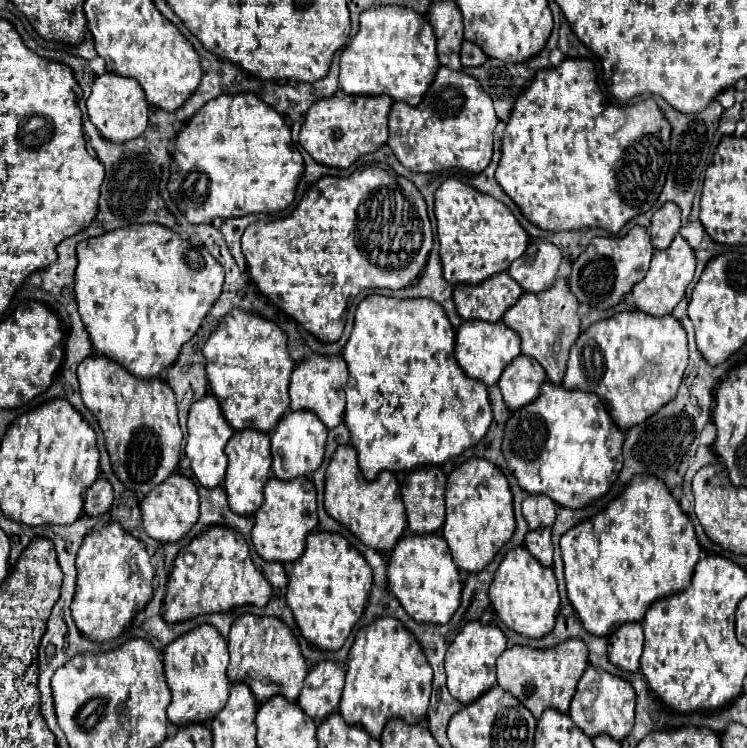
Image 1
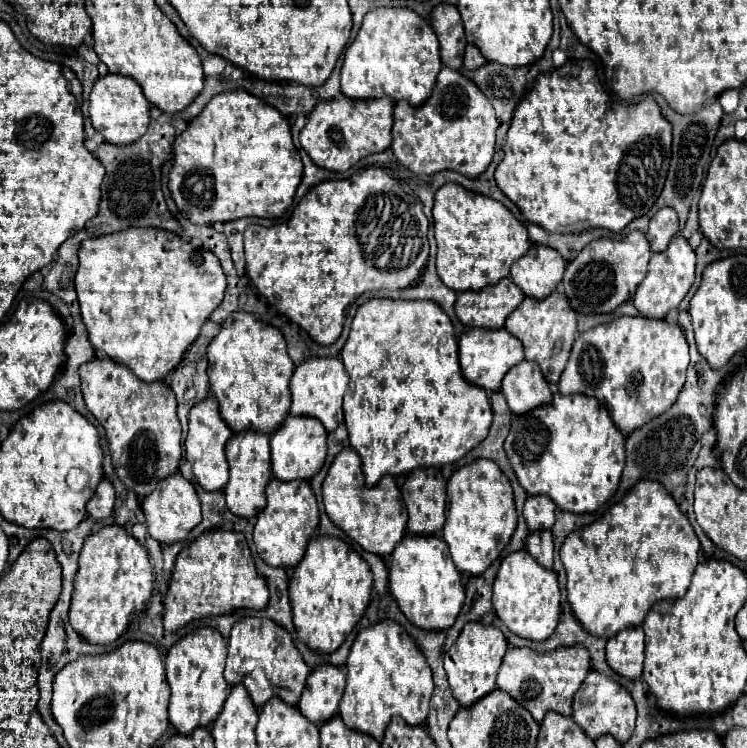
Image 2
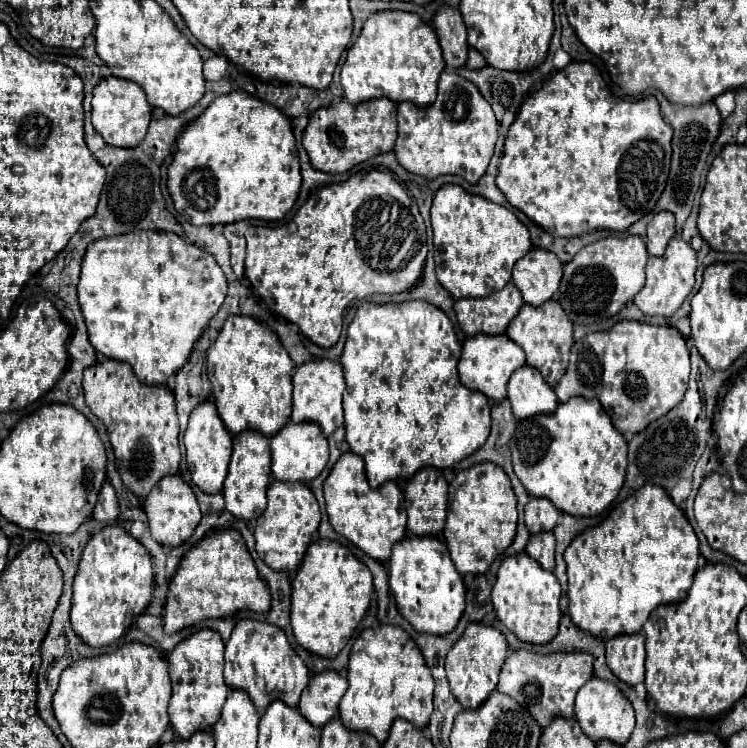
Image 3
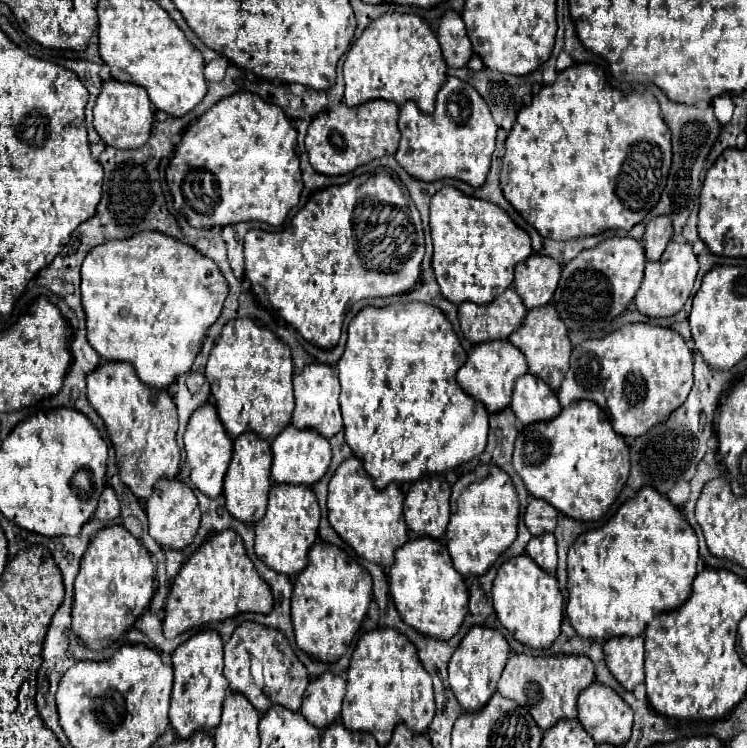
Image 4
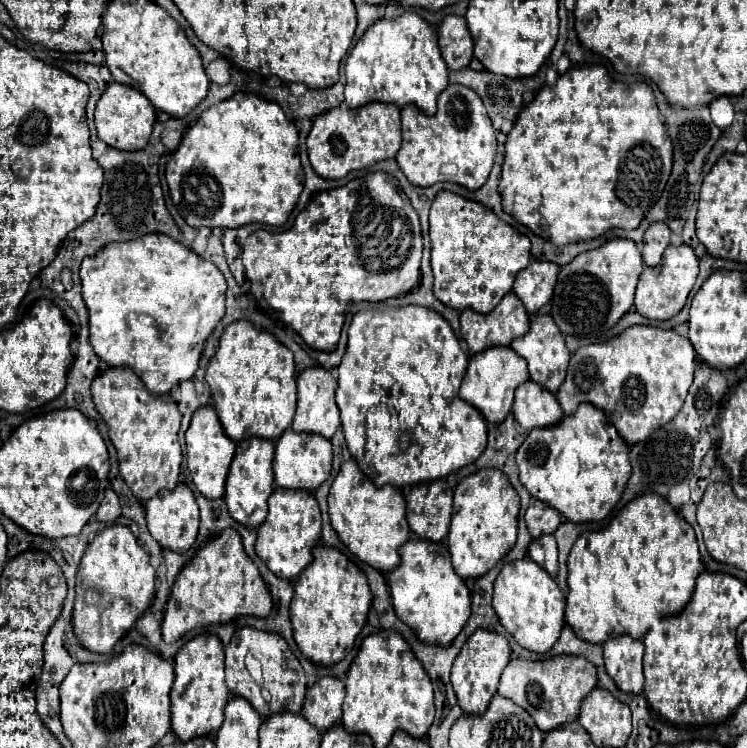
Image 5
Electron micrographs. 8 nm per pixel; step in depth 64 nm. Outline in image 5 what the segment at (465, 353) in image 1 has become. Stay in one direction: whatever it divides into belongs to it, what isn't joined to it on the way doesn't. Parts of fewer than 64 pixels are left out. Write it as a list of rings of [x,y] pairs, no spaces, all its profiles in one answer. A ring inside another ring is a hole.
[[[492,346],[470,356],[466,374],[462,378],[460,396],[468,404],[476,404],[476,408],[482,412],[482,416],[488,418],[488,422],[498,422],[504,420],[510,412],[514,390],[518,388],[518,384],[526,382],[526,378],[530,378],[528,364],[522,356],[518,356],[510,346]]]

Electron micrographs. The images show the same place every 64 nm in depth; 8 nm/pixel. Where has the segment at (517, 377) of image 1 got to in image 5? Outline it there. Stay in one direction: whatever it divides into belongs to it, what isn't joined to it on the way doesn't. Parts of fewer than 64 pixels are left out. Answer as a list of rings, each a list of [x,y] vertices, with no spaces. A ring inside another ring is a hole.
[[[526,380],[518,386],[512,412],[526,432],[532,428],[556,424],[564,416],[556,396],[542,384],[534,384],[534,380]]]

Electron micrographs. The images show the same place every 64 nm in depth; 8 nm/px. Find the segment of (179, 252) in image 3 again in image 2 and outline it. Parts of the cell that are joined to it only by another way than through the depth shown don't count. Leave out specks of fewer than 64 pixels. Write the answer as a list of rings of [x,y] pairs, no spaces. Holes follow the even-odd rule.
[[[128,228],[84,240],[80,244],[80,266],[76,272],[76,294],[80,302],[82,322],[88,328],[94,350],[104,352],[112,360],[128,366],[140,380],[162,380],[182,360],[186,348],[200,334],[202,324],[222,302],[226,276],[218,258],[184,242],[178,234],[162,228]]]

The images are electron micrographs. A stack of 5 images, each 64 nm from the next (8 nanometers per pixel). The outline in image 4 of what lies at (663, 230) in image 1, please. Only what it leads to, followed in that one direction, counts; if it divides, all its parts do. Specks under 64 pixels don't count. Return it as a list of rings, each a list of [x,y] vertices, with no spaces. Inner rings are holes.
[[[656,216],[646,224],[646,232],[642,238],[646,258],[648,260],[658,260],[662,252],[666,250],[666,244],[672,238],[672,220],[670,216]]]

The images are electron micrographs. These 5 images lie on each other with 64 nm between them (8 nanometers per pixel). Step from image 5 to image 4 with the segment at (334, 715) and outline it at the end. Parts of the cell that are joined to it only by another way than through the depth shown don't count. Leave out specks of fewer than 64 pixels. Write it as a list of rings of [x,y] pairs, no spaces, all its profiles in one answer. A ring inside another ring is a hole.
[[[324,672],[316,680],[312,680],[304,692],[300,714],[310,720],[312,726],[324,730],[340,716],[340,706],[346,694],[346,680]]]

